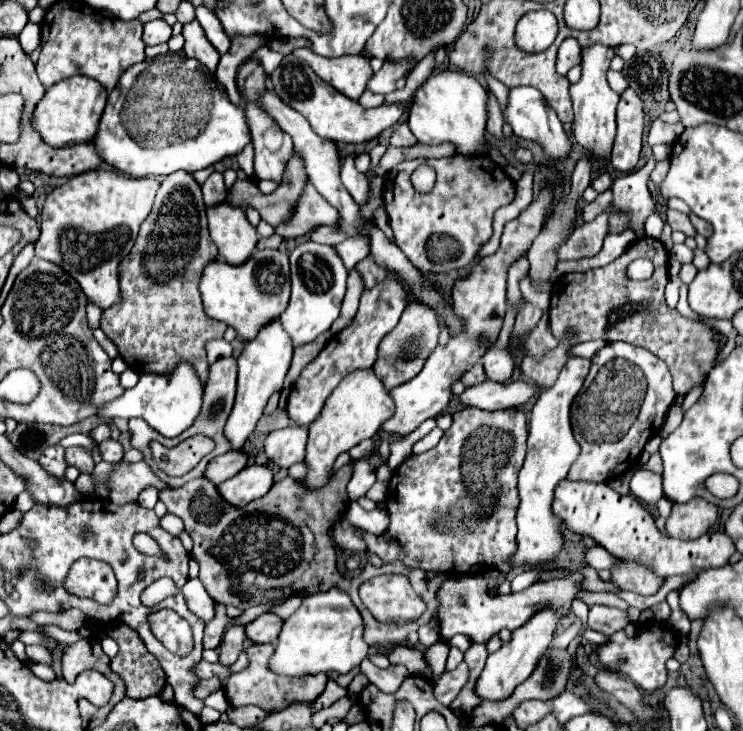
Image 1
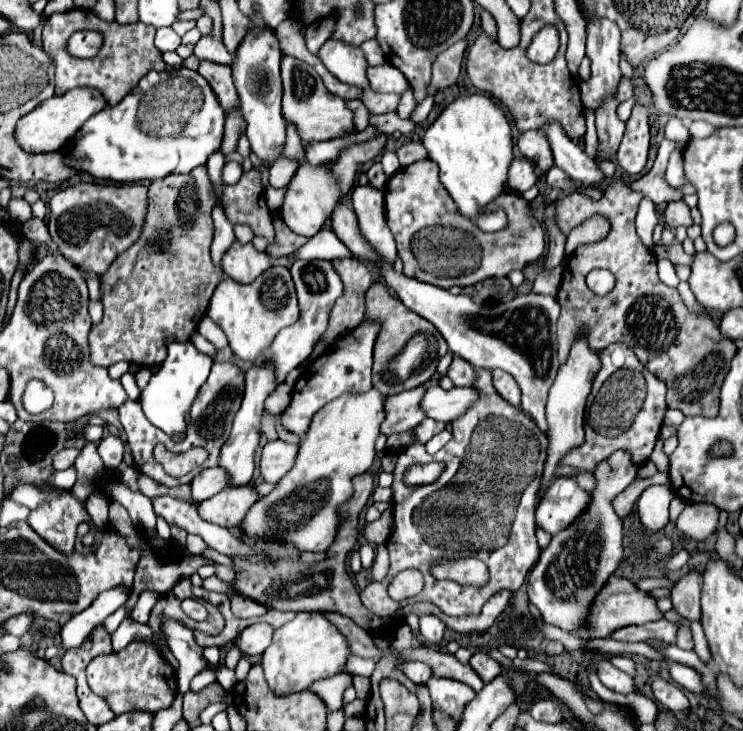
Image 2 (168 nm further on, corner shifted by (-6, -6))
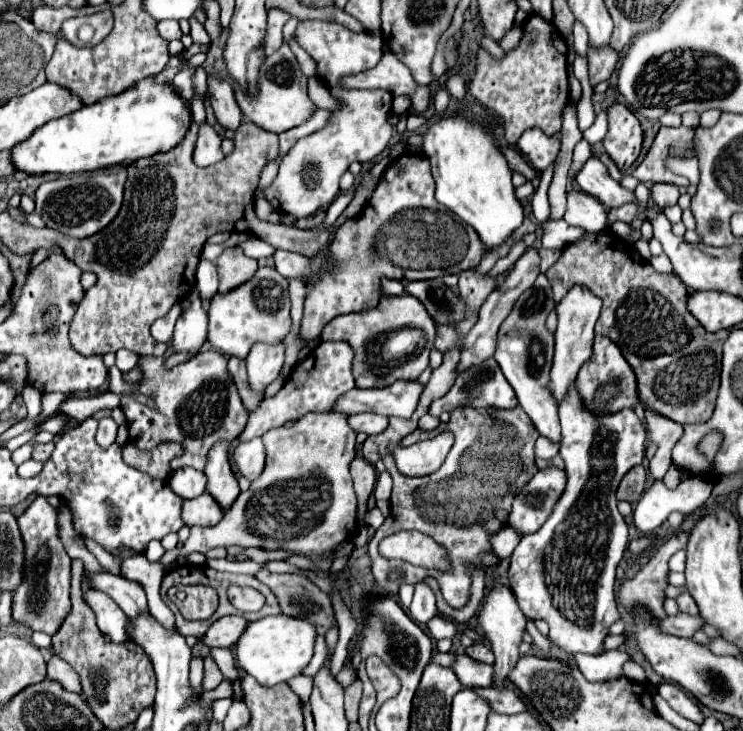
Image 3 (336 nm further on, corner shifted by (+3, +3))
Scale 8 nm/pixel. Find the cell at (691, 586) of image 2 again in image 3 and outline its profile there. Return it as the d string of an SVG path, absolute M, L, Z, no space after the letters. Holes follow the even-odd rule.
M683 593L677 597L677 603L679 603L679 609L683 613L689 613L689 615L697 615L697 605L695 605L695 599L689 595L689 593Z

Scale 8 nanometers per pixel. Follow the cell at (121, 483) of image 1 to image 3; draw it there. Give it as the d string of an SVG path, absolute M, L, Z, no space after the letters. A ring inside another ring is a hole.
M37 497L29 509L19 517L19 529L25 545L23 581L13 593L11 617L13 623L25 625L31 631L43 631L55 635L63 619L71 609L69 583L71 583L71 557L65 553L63 543L57 537L57 511L45 497Z

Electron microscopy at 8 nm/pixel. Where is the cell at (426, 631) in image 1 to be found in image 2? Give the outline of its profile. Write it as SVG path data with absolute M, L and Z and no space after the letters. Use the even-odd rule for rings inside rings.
M422 616L420 618L420 634L428 644L438 644L444 636L446 626L436 616Z

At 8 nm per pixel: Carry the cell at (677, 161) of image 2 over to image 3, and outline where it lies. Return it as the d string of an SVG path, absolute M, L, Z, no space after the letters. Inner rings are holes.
M675 159L673 161L673 171L679 175L685 175L691 185L695 187L699 183L699 167L697 167L697 159Z

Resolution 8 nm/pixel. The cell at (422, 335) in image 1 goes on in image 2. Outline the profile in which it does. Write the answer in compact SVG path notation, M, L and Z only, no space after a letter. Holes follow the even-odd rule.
M382 282L372 284L372 288L366 294L366 316L382 322L382 330L374 346L374 388L380 390L382 396L392 396L428 382L436 372L440 356L448 352L448 346L444 338L436 334L436 328L428 320L420 318L416 312L408 310L400 302L400 298L388 292L388 288ZM392 366L398 366L398 370L392 370Z

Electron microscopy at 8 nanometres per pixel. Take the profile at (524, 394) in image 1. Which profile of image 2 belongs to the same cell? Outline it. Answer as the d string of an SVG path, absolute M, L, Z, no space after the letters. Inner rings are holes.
M432 386L422 400L422 408L428 418L448 424L466 414L466 410L476 404L476 398L480 398L480 390L476 388L444 390L440 386Z

